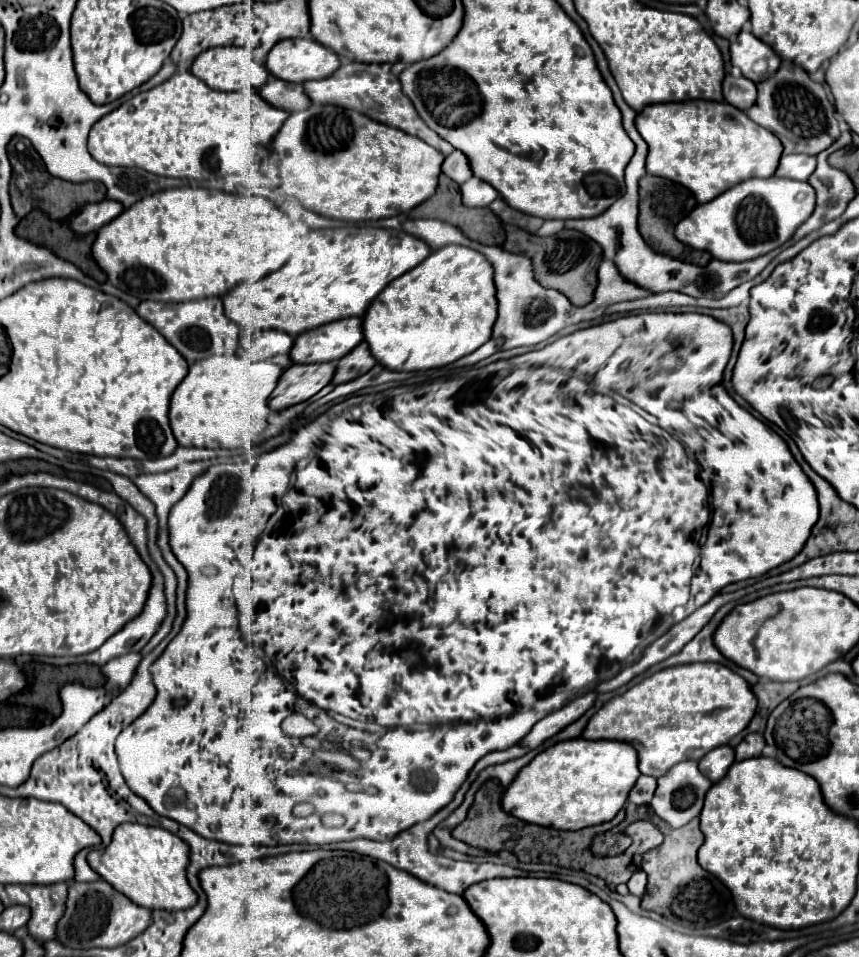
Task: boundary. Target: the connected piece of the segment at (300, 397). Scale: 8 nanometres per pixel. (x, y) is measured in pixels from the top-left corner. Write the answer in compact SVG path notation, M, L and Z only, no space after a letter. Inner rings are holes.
M334 361L316 365L290 365L278 379L268 405L274 411L298 405L312 395L316 395L324 385L330 383L334 375Z

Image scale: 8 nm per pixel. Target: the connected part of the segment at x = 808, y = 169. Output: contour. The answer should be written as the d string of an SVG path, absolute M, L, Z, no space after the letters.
M782 155L776 169L776 177L790 177L796 181L806 181L816 167L816 157L812 155Z

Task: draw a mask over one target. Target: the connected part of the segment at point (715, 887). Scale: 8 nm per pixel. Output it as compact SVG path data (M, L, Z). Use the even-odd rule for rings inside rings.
M628 803L626 819L618 827L628 827L634 821L650 821L664 835L664 843L648 851L642 859L642 871L646 871L648 875L646 895L642 897L642 909L656 911L664 915L666 919L684 927L686 925L708 927L736 915L736 907L734 907L730 891L724 887L722 881L718 881L712 873L704 871L696 861L696 853L700 845L704 843L704 835L698 827L698 819L692 819L686 827L672 829L668 823L662 823L662 819L658 819L658 815L654 815L650 807L644 807L644 805L634 807L632 803Z

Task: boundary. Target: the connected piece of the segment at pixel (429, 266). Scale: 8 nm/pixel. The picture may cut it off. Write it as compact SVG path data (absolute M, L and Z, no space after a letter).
M446 245L432 251L402 279L394 279L370 303L362 319L362 333L372 357L382 367L390 371L426 371L454 363L486 343L496 307L490 263L470 247Z

